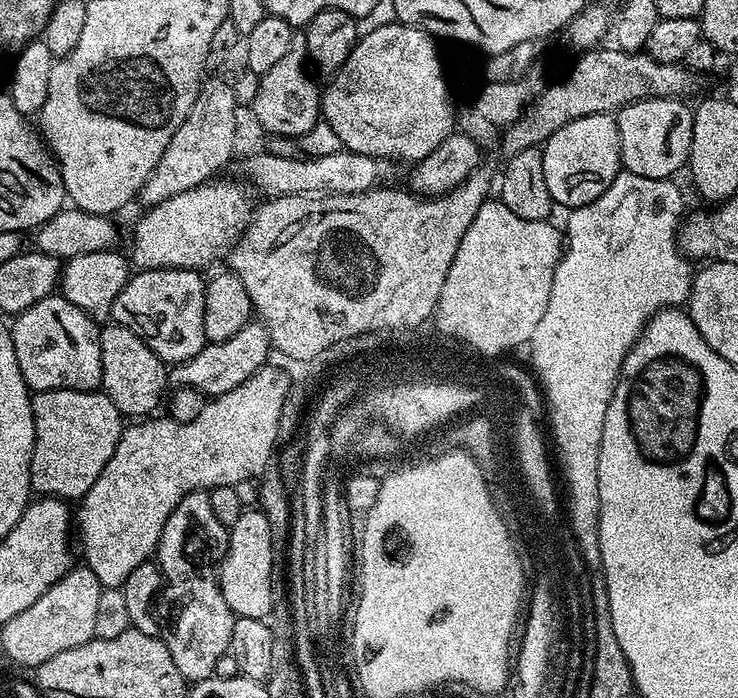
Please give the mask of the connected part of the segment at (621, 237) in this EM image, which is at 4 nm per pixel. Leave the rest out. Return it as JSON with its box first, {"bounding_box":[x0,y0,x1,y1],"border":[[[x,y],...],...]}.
{"bounding_box":[530,170,694,570],"border":[[[621,170],[594,202],[586,202],[586,206],[578,206],[567,213],[568,232],[566,228],[560,261],[550,286],[550,302],[542,314],[542,322],[534,326],[530,341],[532,364],[536,367],[534,376],[546,401],[546,420],[552,423],[556,452],[560,455],[564,480],[568,483],[566,519],[583,563],[592,570],[600,566],[598,450],[602,442],[602,422],[606,422],[606,406],[620,376],[620,363],[644,331],[648,319],[662,308],[683,305],[692,291],[694,267],[678,243],[685,215],[684,196],[679,186],[672,183],[676,182],[642,178],[642,174]]]}

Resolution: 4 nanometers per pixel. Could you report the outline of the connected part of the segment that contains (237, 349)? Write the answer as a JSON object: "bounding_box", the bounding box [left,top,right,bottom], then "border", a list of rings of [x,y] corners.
{"bounding_box":[170,322,270,398],"border":[[[250,322],[234,338],[228,338],[226,342],[217,344],[205,343],[202,351],[194,358],[175,365],[170,372],[170,380],[173,385],[181,388],[196,388],[203,392],[205,397],[215,398],[234,390],[234,386],[242,386],[246,378],[250,378],[259,368],[265,367],[264,360],[270,353],[270,341],[268,330],[263,323]]]}

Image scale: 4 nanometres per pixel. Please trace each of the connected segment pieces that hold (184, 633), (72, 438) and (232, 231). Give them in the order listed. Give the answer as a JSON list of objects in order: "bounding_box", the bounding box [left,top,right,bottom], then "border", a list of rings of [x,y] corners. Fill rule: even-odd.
[{"bounding_box":[154,491,234,681],"border":[[[207,491],[191,492],[188,496],[174,506],[174,514],[166,518],[166,526],[162,530],[160,545],[154,553],[155,563],[160,565],[160,575],[163,583],[168,588],[168,596],[176,605],[172,608],[172,625],[166,628],[166,643],[170,650],[170,658],[174,658],[174,666],[178,666],[178,674],[184,676],[185,681],[208,680],[217,675],[220,659],[229,655],[232,647],[232,635],[234,634],[233,616],[226,598],[222,598],[218,568],[208,557],[208,552],[223,554],[228,551],[228,533],[218,518],[214,518],[214,510],[210,510],[210,498]]]},{"bounding_box":[30,390,126,502],"border":[[[46,390],[32,397],[34,410],[34,454],[30,458],[30,482],[33,493],[41,497],[55,496],[65,502],[79,501],[98,482],[98,474],[106,470],[106,462],[118,446],[118,438],[126,424],[118,406],[110,402],[104,391]]]},{"bounding_box":[130,182,254,270],"border":[[[207,182],[205,184],[198,185],[197,188],[186,190],[185,193],[177,194],[172,198],[167,198],[166,201],[162,202],[161,204],[156,204],[152,207],[149,207],[147,211],[145,211],[145,216],[137,222],[136,229],[134,229],[132,232],[132,256],[130,252],[130,260],[137,269],[143,270],[145,268],[190,268],[193,270],[204,270],[204,267],[206,267],[207,264],[214,263],[220,255],[221,259],[221,257],[223,257],[231,249],[232,245],[236,243],[236,237],[240,235],[242,229],[244,229],[249,220],[251,220],[252,213],[254,211],[254,203],[252,204],[251,198],[248,197],[249,189],[247,187],[244,187],[244,189],[240,188],[236,184],[214,183],[216,182]]]}]

